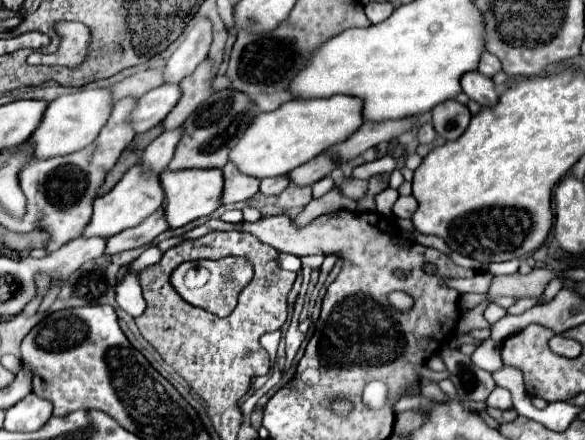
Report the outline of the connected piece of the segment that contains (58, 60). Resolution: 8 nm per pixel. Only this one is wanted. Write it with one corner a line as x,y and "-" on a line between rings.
61,21
57,25
57,33
61,37
59,49
51,55
43,55
43,53
31,55
29,57
31,65
71,67
71,65
79,65
79,61
83,61
83,57
87,55
87,41
91,37
91,33
87,33
87,27
83,27
79,23

